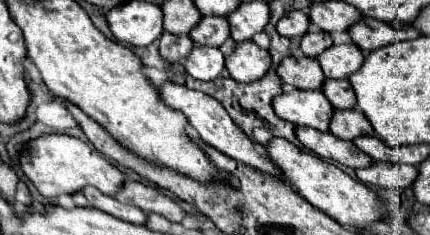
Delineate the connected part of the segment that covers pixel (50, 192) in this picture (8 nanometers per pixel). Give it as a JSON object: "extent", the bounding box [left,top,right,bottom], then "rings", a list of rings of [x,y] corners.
{"extent":[20,135,124,199],"rings":[[[44,135],[32,141],[28,153],[30,153],[30,165],[20,165],[20,169],[36,185],[36,189],[48,199],[54,199],[64,193],[66,195],[78,193],[86,185],[92,185],[106,195],[116,195],[124,185],[124,173],[114,163],[110,163],[104,155],[100,155],[94,147],[90,147],[88,143],[76,137]]]}

